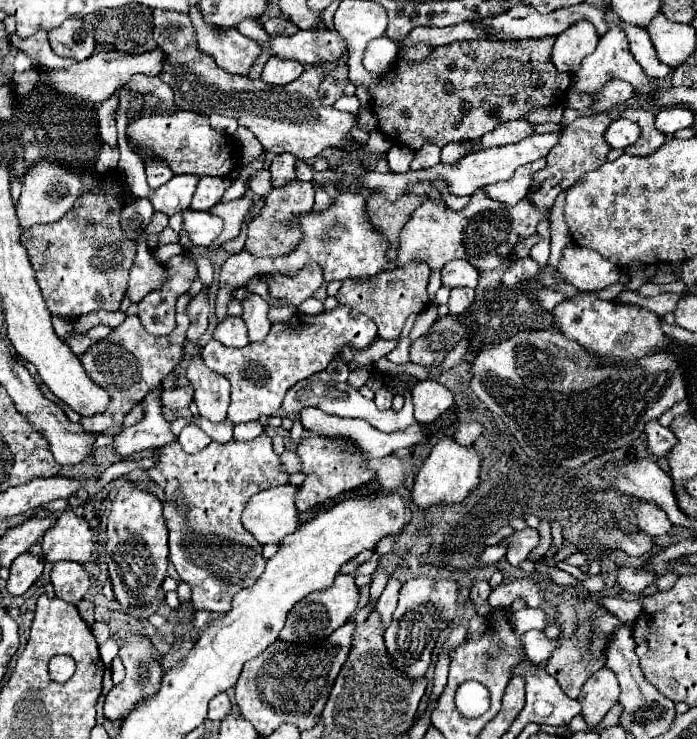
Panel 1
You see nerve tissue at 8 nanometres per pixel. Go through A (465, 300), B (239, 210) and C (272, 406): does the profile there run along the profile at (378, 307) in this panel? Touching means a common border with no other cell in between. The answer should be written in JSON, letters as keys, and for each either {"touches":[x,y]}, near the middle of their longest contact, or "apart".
{"A":"apart","B":"apart","C":{"touches":[361,314]}}

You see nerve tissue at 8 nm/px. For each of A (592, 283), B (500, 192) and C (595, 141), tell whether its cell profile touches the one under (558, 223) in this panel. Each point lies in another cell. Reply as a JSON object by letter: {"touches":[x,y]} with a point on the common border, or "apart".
{"A":{"touches":[562,256]},"B":"apart","C":{"touches":[558,195]}}

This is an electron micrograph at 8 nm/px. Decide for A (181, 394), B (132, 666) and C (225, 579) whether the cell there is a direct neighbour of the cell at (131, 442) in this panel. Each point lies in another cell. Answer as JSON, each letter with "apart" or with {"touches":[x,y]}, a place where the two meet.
{"A":{"touches":[161,399]},"B":"apart","C":{"touches":[165,446]}}

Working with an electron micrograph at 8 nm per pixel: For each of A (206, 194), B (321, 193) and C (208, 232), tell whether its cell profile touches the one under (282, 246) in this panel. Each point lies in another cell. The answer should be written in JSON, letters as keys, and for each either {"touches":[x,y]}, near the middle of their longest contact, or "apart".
{"A":"apart","B":{"touches":[313,197]},"C":"apart"}

